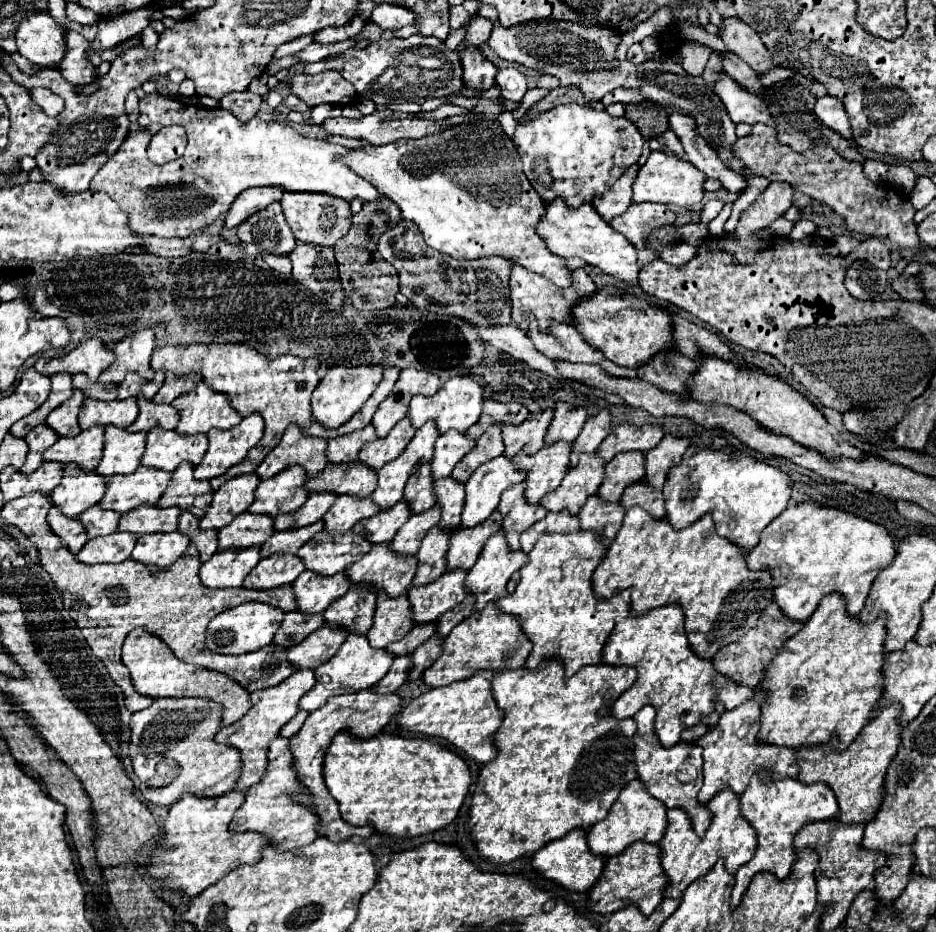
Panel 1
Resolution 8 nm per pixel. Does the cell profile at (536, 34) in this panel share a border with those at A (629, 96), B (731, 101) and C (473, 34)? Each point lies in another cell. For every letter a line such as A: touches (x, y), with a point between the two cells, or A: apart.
A: touches (628, 88)
B: touches (729, 116)
C: touches (491, 32)

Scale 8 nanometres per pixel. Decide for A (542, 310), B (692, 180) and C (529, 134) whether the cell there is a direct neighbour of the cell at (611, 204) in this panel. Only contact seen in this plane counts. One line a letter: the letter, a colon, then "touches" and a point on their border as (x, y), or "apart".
A: apart
B: touches (633, 183)
C: touches (614, 182)

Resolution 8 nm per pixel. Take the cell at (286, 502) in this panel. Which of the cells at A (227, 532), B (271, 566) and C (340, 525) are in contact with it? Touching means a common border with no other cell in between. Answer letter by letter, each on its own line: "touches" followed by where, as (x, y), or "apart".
A: touches (261, 513)
B: apart
C: apart

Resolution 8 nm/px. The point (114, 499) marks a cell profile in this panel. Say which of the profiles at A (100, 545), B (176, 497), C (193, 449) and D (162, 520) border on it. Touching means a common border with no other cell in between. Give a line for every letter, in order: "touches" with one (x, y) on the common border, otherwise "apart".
A: apart
B: touches (166, 488)
C: touches (155, 468)
D: touches (138, 506)

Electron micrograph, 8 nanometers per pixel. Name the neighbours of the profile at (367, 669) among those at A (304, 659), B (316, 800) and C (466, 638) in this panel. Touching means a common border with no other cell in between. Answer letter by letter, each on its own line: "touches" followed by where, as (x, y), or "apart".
A: touches (334, 654)
B: touches (340, 694)
C: apart

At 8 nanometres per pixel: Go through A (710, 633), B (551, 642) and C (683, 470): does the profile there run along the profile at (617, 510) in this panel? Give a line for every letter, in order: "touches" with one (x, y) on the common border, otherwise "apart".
A: touches (618, 530)
B: touches (598, 535)
C: apart

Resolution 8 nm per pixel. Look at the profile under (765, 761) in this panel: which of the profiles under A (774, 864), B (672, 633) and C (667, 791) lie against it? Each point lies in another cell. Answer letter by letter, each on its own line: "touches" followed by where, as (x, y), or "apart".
A: touches (770, 773)
B: touches (742, 702)
C: touches (702, 774)

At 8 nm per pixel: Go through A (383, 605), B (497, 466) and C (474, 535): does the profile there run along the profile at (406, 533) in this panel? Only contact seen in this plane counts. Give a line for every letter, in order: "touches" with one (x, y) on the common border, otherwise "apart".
A: apart
B: apart
C: apart

